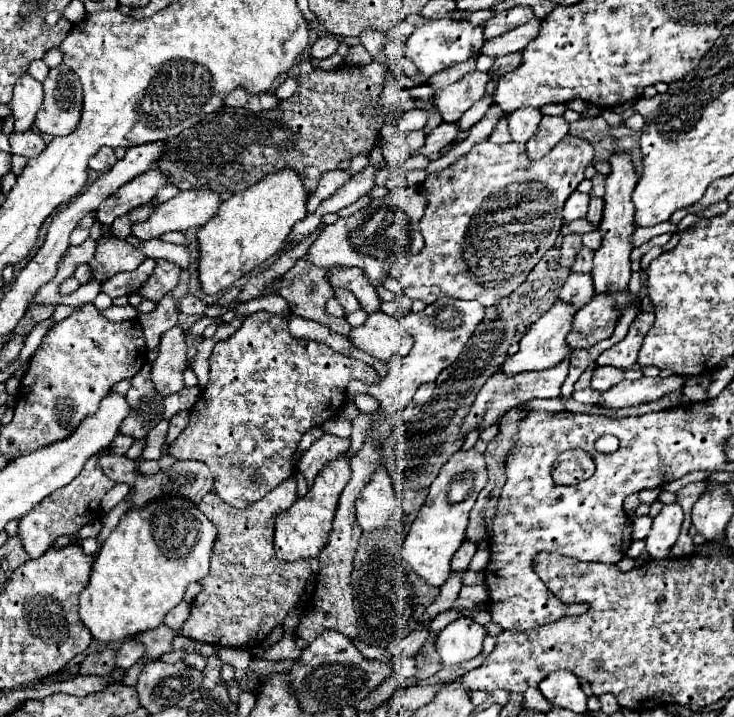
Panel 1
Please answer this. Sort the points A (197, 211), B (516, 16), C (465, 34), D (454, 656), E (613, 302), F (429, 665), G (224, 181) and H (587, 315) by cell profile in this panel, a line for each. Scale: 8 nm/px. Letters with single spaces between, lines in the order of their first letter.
A
B
C
D
E H
F
G

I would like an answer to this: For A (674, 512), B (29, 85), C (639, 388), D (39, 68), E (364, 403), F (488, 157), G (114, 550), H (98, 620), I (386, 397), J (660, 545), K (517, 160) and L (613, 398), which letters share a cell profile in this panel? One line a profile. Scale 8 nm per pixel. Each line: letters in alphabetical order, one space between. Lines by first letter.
A J
B
C L
D
E
F K
G H
I

